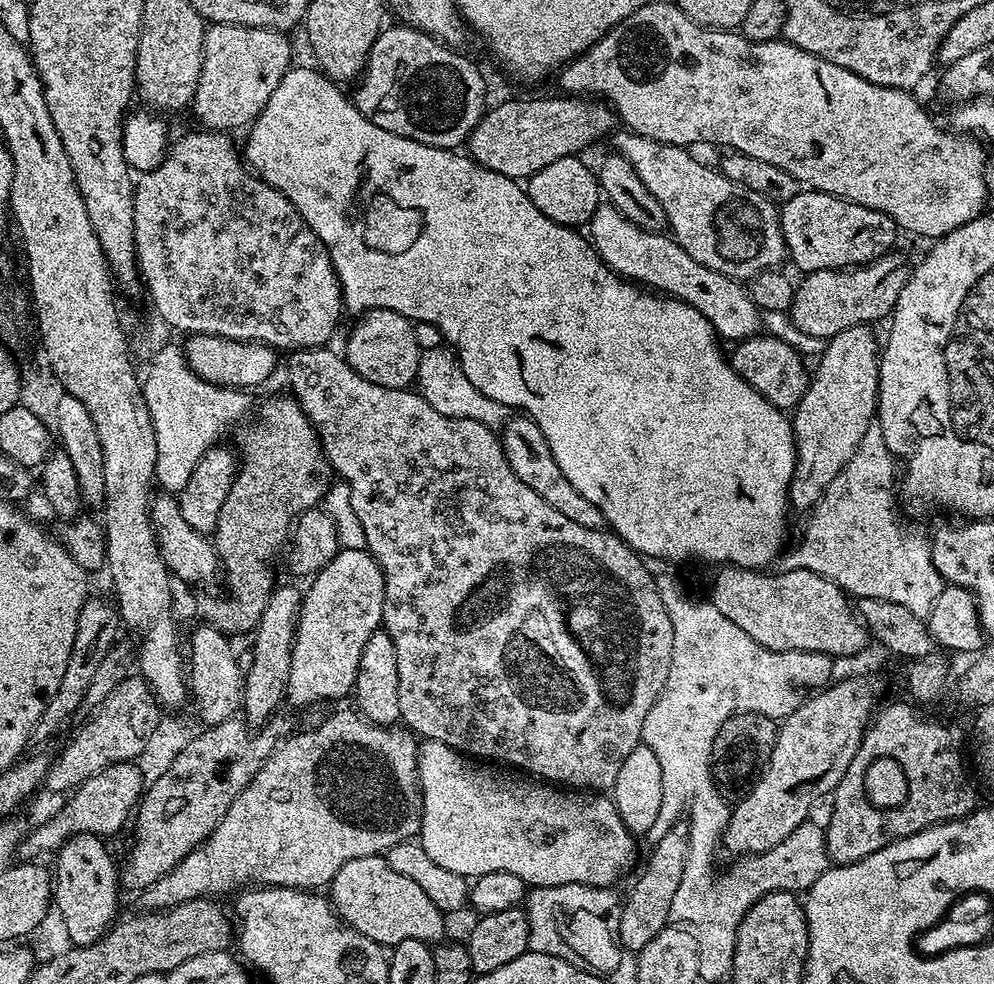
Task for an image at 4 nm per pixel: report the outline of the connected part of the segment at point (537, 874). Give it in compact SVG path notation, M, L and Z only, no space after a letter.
M424 740L416 757L424 799L418 843L438 866L446 866L454 874L475 878L494 870L506 870L506 874L518 874L532 888L563 884L611 888L636 860L637 837L628 831L607 795L592 790L561 790L536 778L509 774L437 740Z

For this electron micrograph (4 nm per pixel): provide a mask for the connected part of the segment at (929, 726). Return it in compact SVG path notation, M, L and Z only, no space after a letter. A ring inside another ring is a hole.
M911 703L908 704L888 704L885 708L883 705L873 715L842 782L831 797L832 817L829 818L828 824L826 823L824 837L828 858L833 865L858 862L882 850L890 842L906 838L932 824L958 820L977 807L976 792L968 781L964 756L960 753L964 740L960 737L959 730L943 724L940 720L923 720L915 712L917 709ZM880 738L904 742L902 746L894 746L894 752L890 752L892 756L884 760L894 762L900 768L902 778L908 776L908 772L914 774L914 788L908 788L904 792L904 796L900 798L902 806L896 804L896 810L892 812L890 804L882 804L880 810L874 810L874 800L868 792L868 786L864 786L864 790L860 786L860 782L866 782L862 778L864 766L868 764L868 760L880 754Z

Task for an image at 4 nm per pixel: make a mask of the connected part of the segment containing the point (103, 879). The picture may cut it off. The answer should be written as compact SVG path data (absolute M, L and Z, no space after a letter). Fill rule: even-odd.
M83 832L64 841L54 856L54 906L62 910L69 937L78 948L101 940L117 919L116 899L122 893L122 876L104 844L101 837Z

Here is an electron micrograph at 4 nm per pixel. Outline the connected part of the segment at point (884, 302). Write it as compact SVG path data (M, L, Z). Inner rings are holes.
M896 255L879 256L877 260L854 268L831 268L807 273L804 281L799 281L792 299L790 315L794 326L805 334L814 334L814 338L827 342L834 334L850 330L850 326L872 326L875 320L883 316L884 319L891 317L910 275L910 264Z

